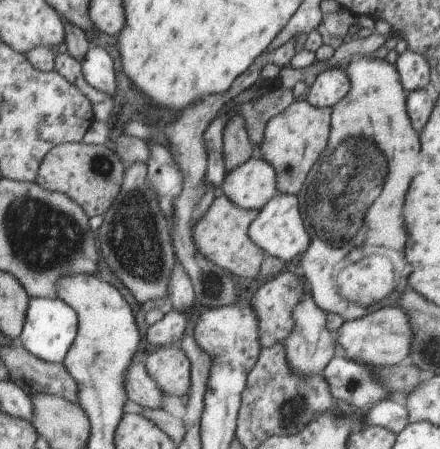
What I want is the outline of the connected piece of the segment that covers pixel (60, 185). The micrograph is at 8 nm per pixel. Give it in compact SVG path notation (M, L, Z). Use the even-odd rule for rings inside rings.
M69 142L55 146L39 164L35 181L44 190L61 192L74 199L82 207L87 216L103 215L110 209L114 199L121 191L121 160L115 155L113 149L106 145L93 145L81 142Z

